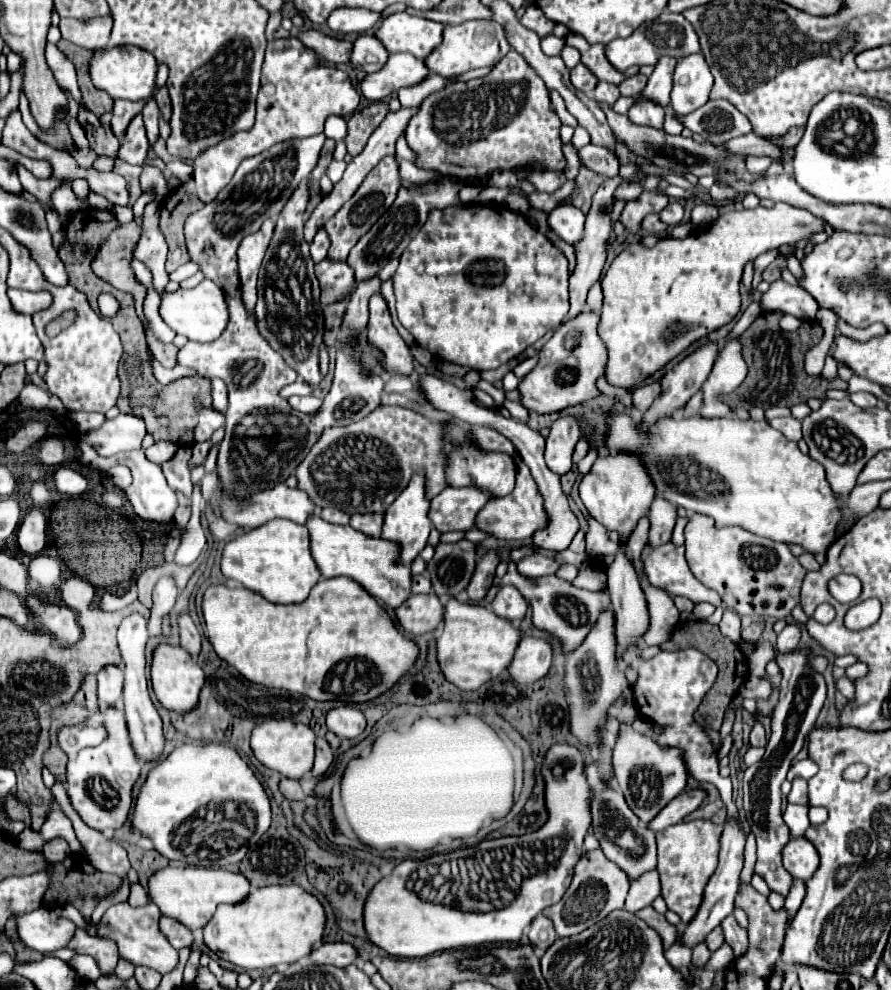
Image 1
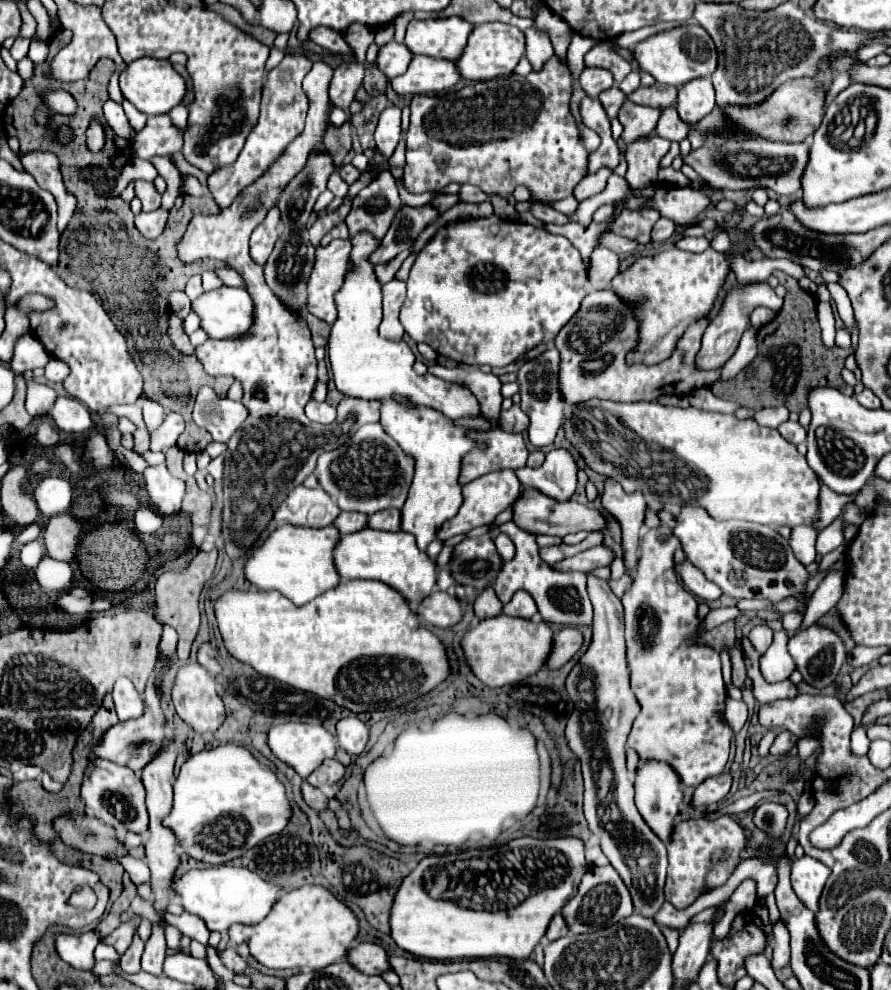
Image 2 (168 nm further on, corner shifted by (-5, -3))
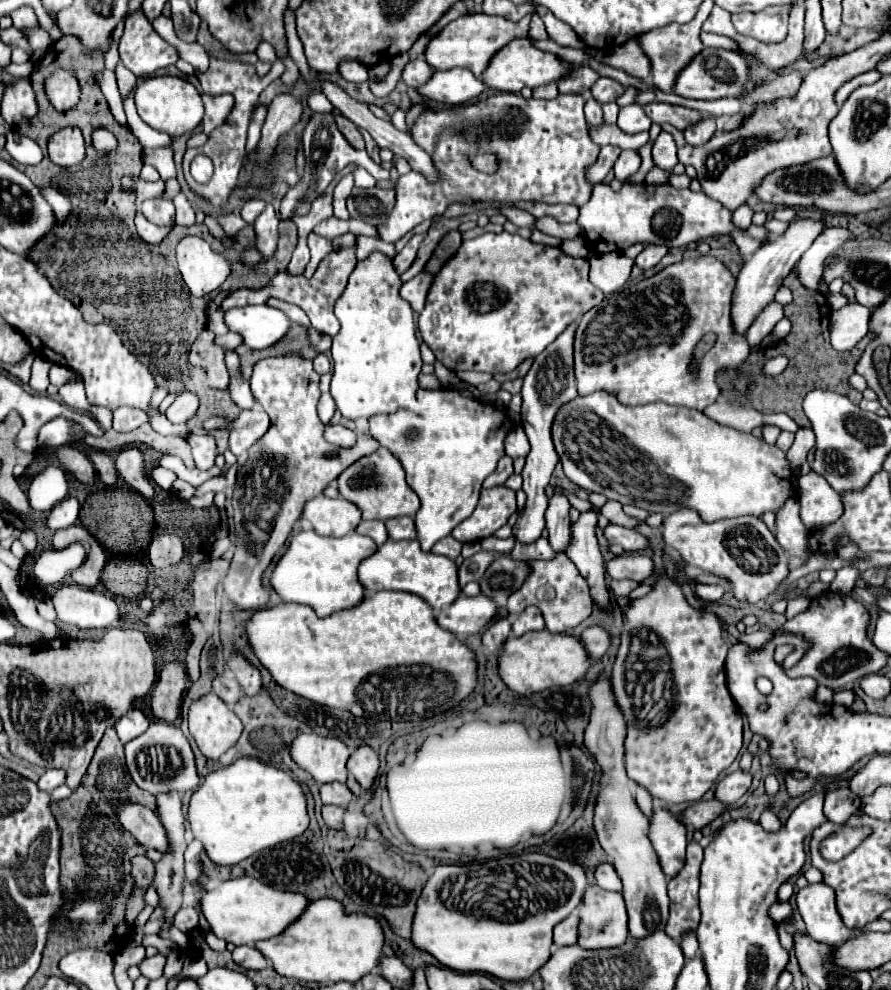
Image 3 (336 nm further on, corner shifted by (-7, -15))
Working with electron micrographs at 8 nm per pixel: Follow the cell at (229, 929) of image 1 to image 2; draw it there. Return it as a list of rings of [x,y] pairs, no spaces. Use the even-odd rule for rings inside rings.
[[[319,884],[303,886],[299,890],[281,894],[271,916],[253,926],[235,924],[229,928],[231,942],[247,942],[251,956],[267,968],[287,970],[287,968],[315,968],[321,970],[337,960],[347,958],[359,934],[359,920],[349,906],[345,906],[337,896]]]

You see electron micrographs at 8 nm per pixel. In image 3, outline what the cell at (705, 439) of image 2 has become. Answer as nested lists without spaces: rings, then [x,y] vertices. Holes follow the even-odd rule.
[[[595,392],[591,396],[577,396],[573,402],[565,404],[553,422],[553,442],[555,442],[555,450],[561,458],[565,476],[575,482],[579,488],[589,490],[589,492],[599,492],[607,498],[613,498],[621,504],[633,504],[637,508],[645,508],[649,512],[661,512],[663,516],[669,516],[681,508],[693,508],[695,512],[699,512],[701,520],[705,522],[717,522],[717,520],[725,520],[725,518],[733,518],[733,516],[757,516],[761,518],[765,512],[773,512],[777,514],[781,510],[781,506],[785,504],[787,498],[793,498],[793,494],[799,488],[799,478],[797,474],[791,470],[791,464],[787,460],[787,452],[783,452],[781,448],[777,448],[777,444],[767,444],[763,438],[755,438],[753,434],[745,434],[739,432],[735,428],[729,426],[721,426],[715,420],[707,418],[703,412],[699,410],[691,410],[691,408],[681,408],[681,406],[669,406],[663,402],[653,402],[649,406],[621,406],[617,404],[615,396],[609,396],[607,392]]]

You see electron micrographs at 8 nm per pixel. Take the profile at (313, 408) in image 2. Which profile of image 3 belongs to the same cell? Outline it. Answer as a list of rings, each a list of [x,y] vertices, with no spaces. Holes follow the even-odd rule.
[[[325,424],[325,432],[323,432],[325,440],[335,444],[335,446],[353,446],[357,434],[341,424]]]

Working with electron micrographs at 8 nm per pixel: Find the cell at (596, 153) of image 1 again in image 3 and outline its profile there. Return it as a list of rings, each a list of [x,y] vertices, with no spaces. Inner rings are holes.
[[[589,98],[585,104],[585,120],[587,120],[587,126],[601,126],[603,124],[601,104],[593,98]]]

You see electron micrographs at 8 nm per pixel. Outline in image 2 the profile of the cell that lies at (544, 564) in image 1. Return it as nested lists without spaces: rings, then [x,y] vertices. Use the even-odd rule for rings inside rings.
[[[595,546],[589,548],[585,552],[575,554],[573,558],[565,558],[559,564],[555,564],[555,568],[563,568],[563,570],[579,570],[579,572],[589,572],[595,570],[599,566],[609,566],[615,560],[615,552],[609,546]]]

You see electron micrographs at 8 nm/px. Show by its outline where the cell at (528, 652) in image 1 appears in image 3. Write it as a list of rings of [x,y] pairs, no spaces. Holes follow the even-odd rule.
[[[589,626],[587,630],[583,630],[579,640],[585,644],[585,650],[589,652],[591,660],[601,658],[609,648],[609,634],[599,626]]]

